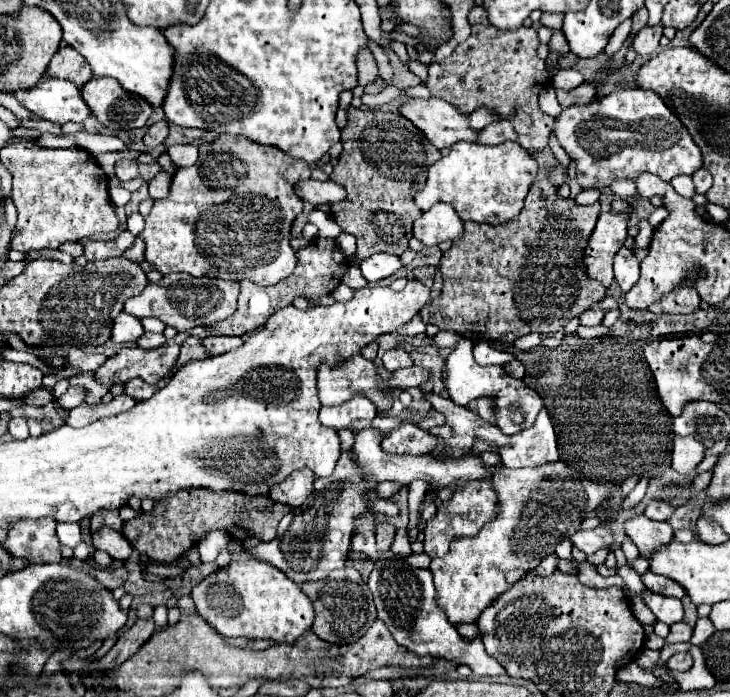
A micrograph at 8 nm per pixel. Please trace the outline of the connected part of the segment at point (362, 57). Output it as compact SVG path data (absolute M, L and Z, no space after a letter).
M362 50L358 54L358 80L360 86L368 86L378 78L378 66L374 62L374 56L370 50Z

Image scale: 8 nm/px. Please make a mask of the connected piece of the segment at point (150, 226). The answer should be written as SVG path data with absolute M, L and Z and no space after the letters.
M222 134L214 142L200 146L200 160L194 166L178 168L172 176L170 196L154 202L142 238L146 242L146 260L162 274L186 272L222 280L250 280L258 286L274 286L294 272L298 262L290 246L290 230L304 202L296 196L294 184L310 178L310 166L286 156L280 148L260 146L244 136Z

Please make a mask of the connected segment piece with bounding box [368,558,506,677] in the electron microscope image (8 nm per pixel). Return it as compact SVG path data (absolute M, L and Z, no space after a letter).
M376 560L374 570L368 578L368 588L374 596L374 604L378 610L378 618L388 626L394 640L414 652L416 656L438 656L446 660L454 660L458 664L470 666L472 672L479 677L504 676L504 668L496 659L489 656L484 648L481 636L475 641L466 642L458 630L442 616L434 600L434 584L432 574L424 568L412 568L402 560Z

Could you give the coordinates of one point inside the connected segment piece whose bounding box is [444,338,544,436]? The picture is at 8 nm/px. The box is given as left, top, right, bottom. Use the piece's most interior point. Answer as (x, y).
(516, 406)

